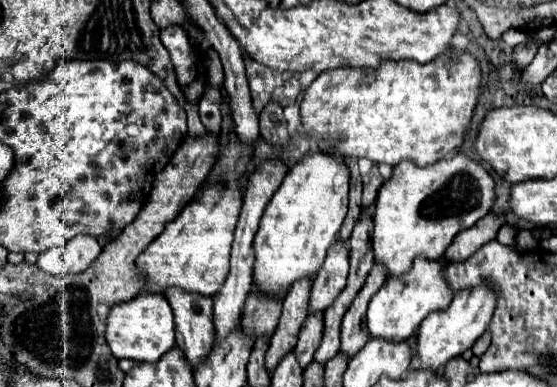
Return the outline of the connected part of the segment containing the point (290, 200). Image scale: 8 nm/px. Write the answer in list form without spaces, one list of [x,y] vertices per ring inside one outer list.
[[[310,151],[284,177],[270,205],[262,213],[262,221],[254,239],[254,287],[266,295],[288,293],[292,283],[302,277],[316,277],[326,259],[328,247],[336,241],[348,211],[350,171],[340,157]]]

